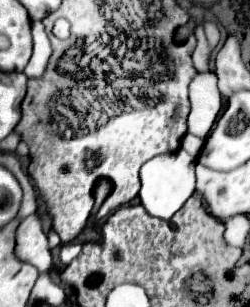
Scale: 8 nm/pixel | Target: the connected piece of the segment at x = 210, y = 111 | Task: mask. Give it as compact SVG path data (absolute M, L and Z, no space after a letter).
M211 71L199 73L189 85L189 99L191 99L191 113L187 119L189 133L205 141L221 109L217 75Z

